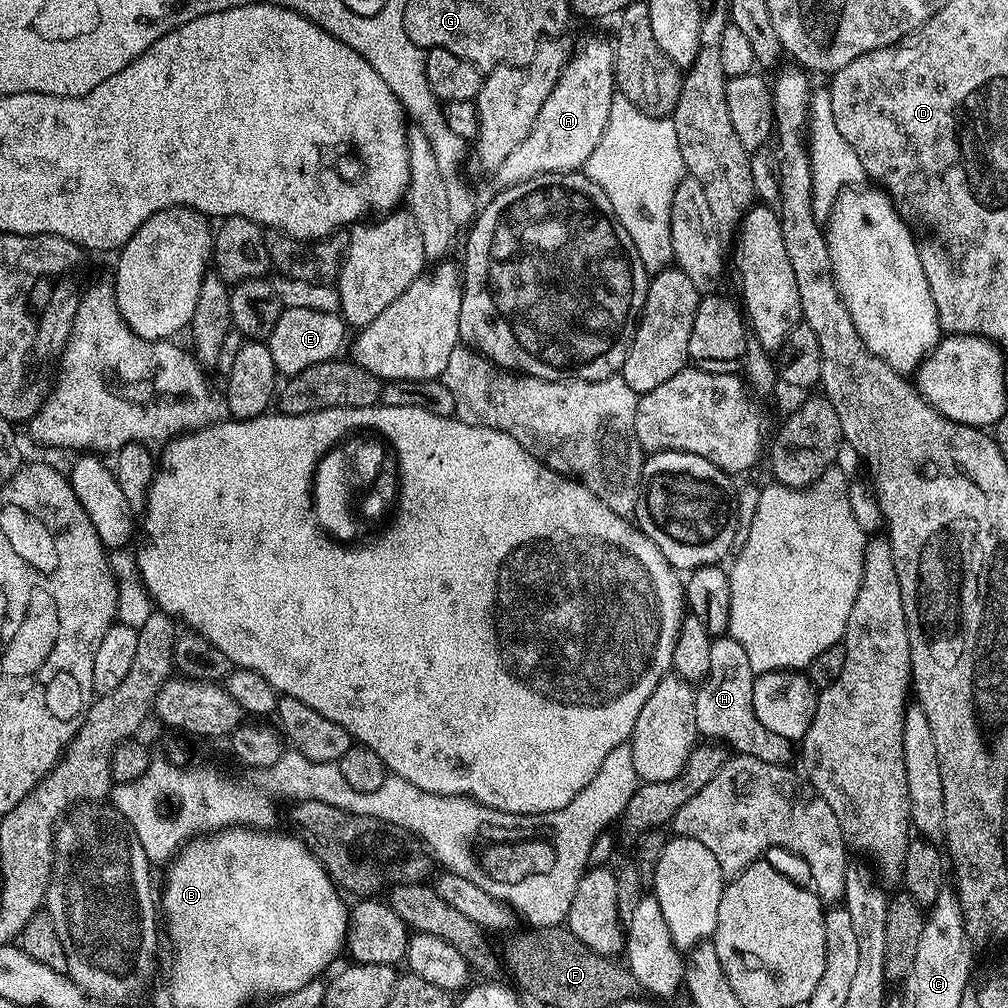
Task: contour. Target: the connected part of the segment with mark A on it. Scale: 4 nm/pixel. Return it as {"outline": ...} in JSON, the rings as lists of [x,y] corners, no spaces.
{"outline":[[[588,36],[580,45],[575,45],[568,63],[560,72],[550,98],[542,102],[530,134],[502,158],[502,164],[494,169],[497,189],[509,188],[512,184],[526,182],[542,174],[555,172],[579,172],[594,154],[594,146],[606,130],[610,118],[610,102],[616,87],[616,50],[611,39]]]}

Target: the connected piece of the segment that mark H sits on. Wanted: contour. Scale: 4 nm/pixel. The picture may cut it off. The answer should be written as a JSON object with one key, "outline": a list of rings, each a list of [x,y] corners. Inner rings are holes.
{"outline":[[[725,634],[713,639],[710,646],[708,675],[699,681],[695,689],[694,718],[696,731],[705,741],[723,742],[733,753],[758,758],[771,764],[791,765],[794,760],[793,741],[766,730],[754,714],[752,691],[757,673],[752,671],[746,650],[731,635]]]}

